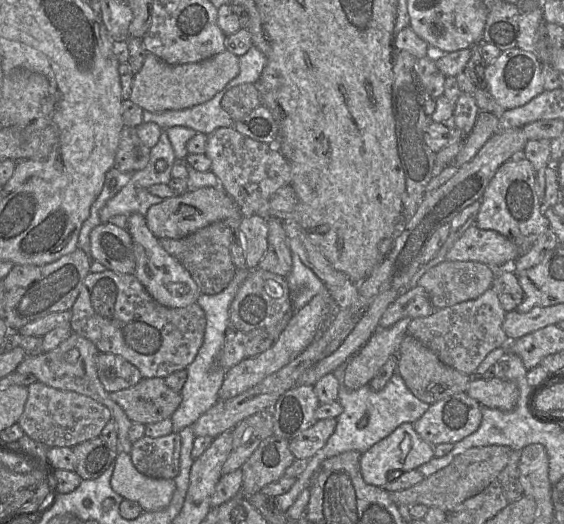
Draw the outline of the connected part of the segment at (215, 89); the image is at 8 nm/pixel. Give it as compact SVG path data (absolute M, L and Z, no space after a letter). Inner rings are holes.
M224 50L200 62L169 65L147 51L142 68L133 77L129 100L143 111L154 113L202 104L212 99L239 74L238 59L238 56Z

